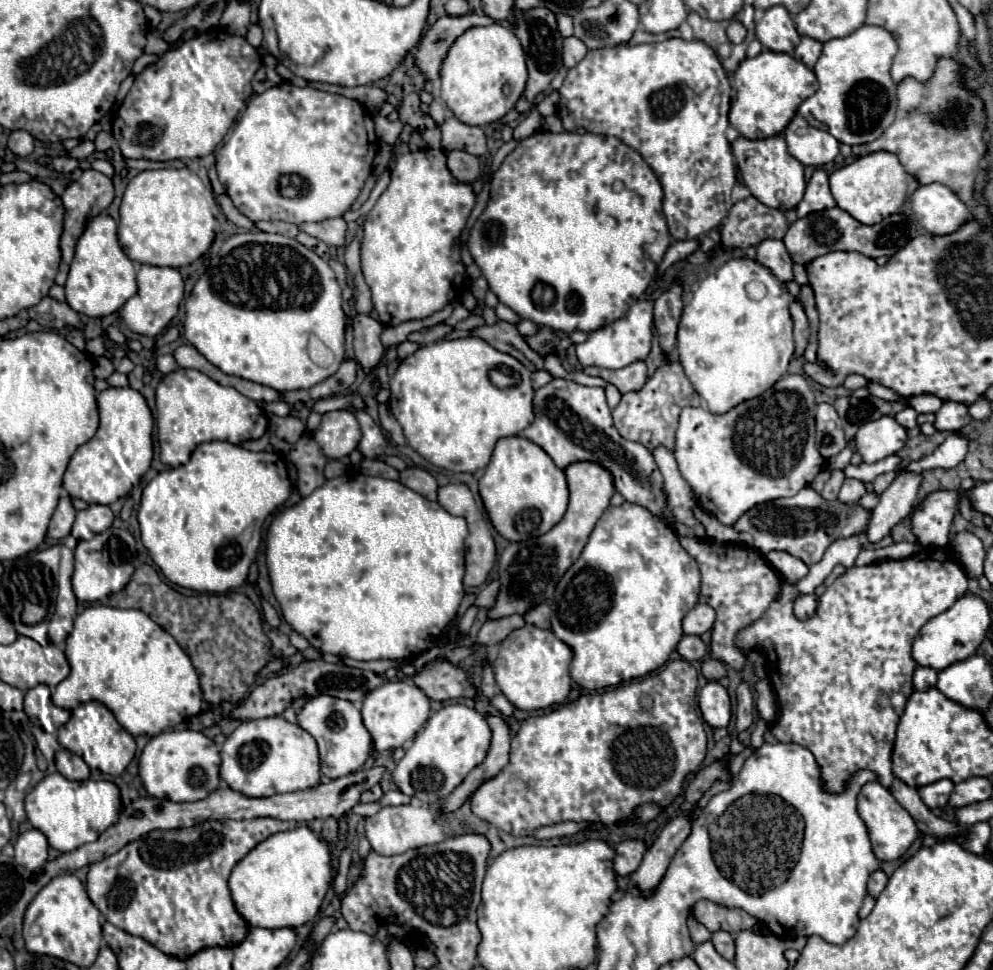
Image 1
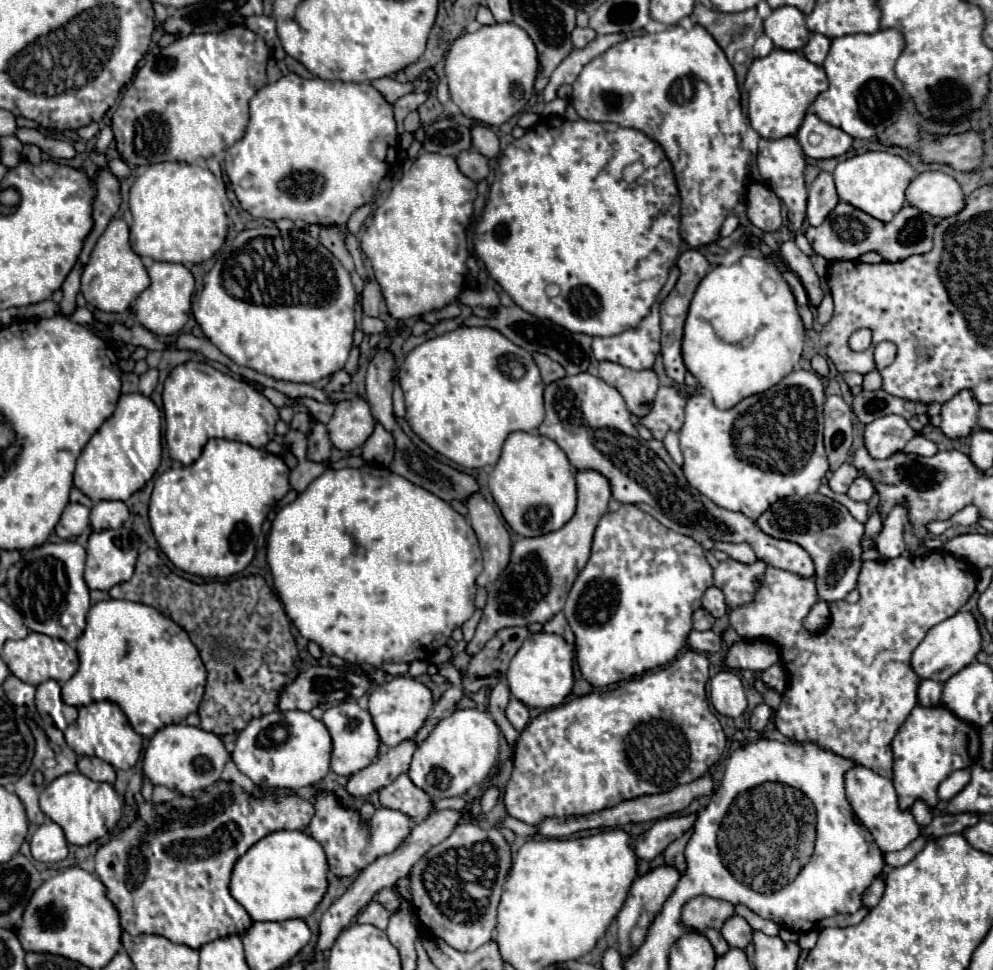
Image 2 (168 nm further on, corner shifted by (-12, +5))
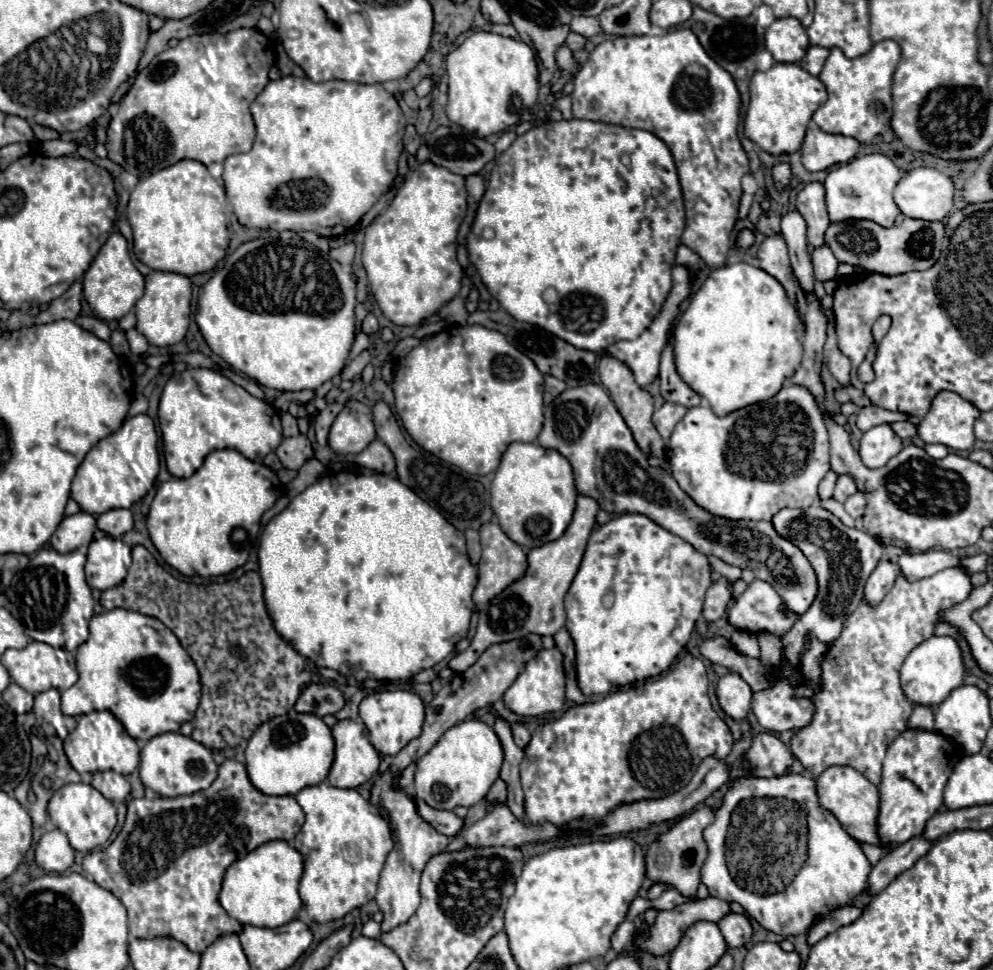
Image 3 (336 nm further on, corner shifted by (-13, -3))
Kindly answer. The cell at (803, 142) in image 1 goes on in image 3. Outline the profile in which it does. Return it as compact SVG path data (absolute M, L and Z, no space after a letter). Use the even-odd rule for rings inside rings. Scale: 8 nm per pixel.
M810 125L802 143L802 165L808 171L822 171L836 163L850 161L860 149L854 137L824 133L820 127Z

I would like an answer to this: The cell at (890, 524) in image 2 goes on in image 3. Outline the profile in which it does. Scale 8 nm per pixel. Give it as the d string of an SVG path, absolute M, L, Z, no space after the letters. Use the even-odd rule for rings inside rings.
M886 559L880 561L864 585L864 601L868 601L868 605L880 605L880 601L892 589L896 577L898 577L898 567Z

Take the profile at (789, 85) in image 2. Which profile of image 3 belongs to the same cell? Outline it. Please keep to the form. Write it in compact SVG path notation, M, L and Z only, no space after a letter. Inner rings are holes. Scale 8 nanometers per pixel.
M774 63L768 71L756 71L750 79L750 107L744 119L744 135L770 155L796 153L814 111L828 99L824 83L796 63Z

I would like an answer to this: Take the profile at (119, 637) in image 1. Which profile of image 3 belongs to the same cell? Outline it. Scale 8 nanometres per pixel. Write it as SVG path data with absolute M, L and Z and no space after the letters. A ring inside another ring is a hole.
M112 609L94 615L90 619L90 637L76 651L76 669L80 673L80 679L70 689L62 691L62 713L76 717L90 713L92 709L110 711L134 739L148 741L156 735L178 731L182 723L194 717L194 711L200 703L198 669L176 635L162 621L136 611Z

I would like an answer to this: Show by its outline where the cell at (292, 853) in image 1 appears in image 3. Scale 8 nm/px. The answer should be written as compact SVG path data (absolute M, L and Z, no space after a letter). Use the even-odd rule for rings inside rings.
M268 841L246 857L236 859L226 869L218 901L224 911L242 925L280 927L296 919L298 911L302 909L302 899L298 895L302 871L304 857L292 845L286 841Z

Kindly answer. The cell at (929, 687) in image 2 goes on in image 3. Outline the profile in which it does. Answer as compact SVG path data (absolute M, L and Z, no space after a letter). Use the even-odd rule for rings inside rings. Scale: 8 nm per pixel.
M916 705L910 719L908 719L908 727L910 729L924 729L924 731L932 731L934 727L934 715L930 707L924 705Z

